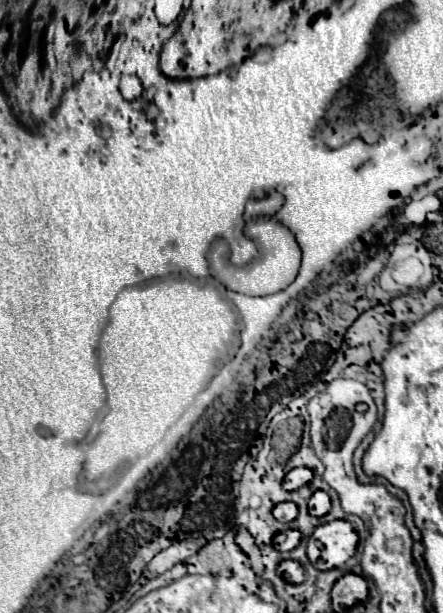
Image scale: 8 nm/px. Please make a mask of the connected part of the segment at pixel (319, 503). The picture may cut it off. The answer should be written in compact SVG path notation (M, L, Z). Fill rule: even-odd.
M314 491L314 495L308 501L308 507L310 507L310 513L316 515L316 517L326 515L330 511L330 497L328 497L328 493Z

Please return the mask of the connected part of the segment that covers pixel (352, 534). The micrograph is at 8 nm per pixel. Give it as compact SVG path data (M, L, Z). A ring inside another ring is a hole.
M334 519L316 527L307 539L308 559L320 571L342 567L358 547L358 533L350 521Z

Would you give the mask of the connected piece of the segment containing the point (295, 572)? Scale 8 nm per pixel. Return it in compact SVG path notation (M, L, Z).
M284 560L277 567L277 574L291 584L300 584L304 581L304 568L294 560Z

